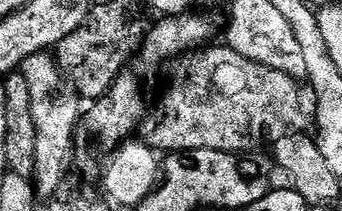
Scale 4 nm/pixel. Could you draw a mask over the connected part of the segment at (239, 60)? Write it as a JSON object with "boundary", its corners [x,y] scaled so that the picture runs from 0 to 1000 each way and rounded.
{"boundary":[[[661,209],[629,213],[509,299],[512,374],[465,483],[465,545],[418,564],[421,678],[456,720],[611,701],[623,720],[734,730],[789,697],[836,635],[898,635],[918,602],[927,455],[906,403],[810,341],[810,322],[751,303],[751,284],[681,246]]]}

